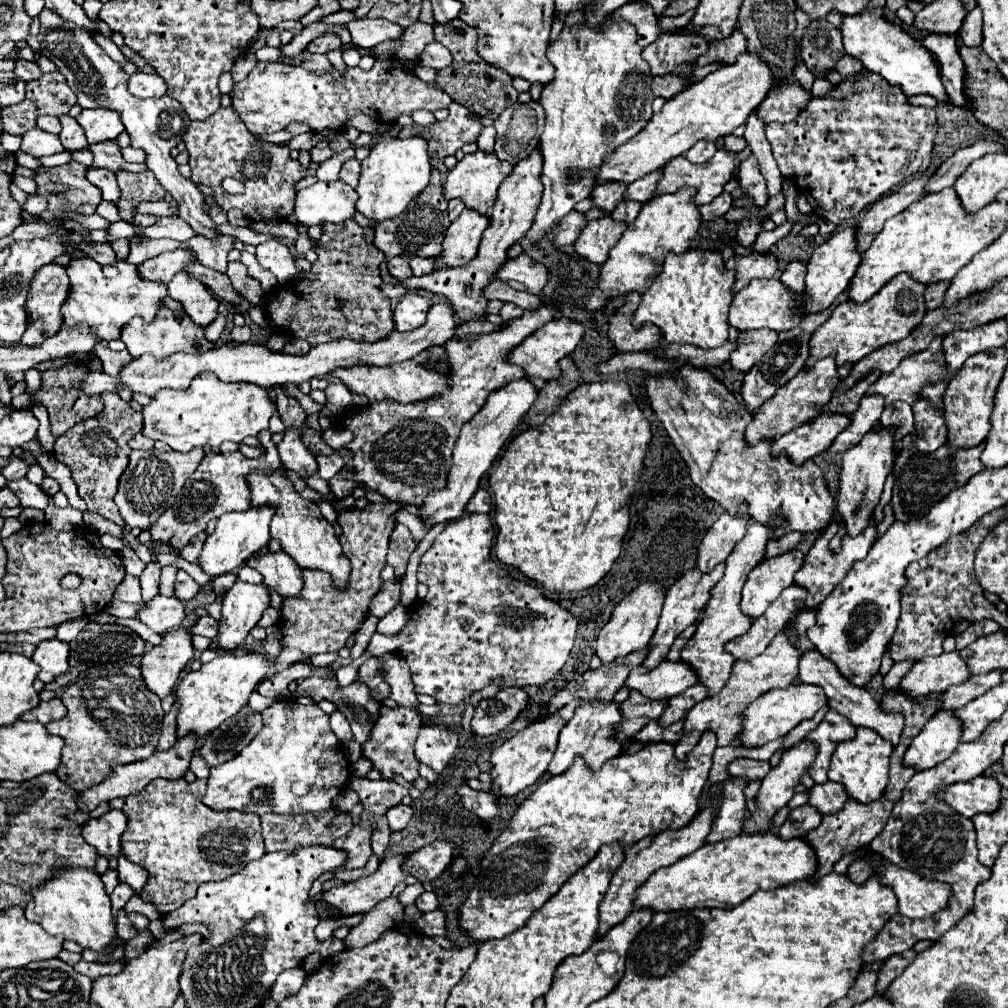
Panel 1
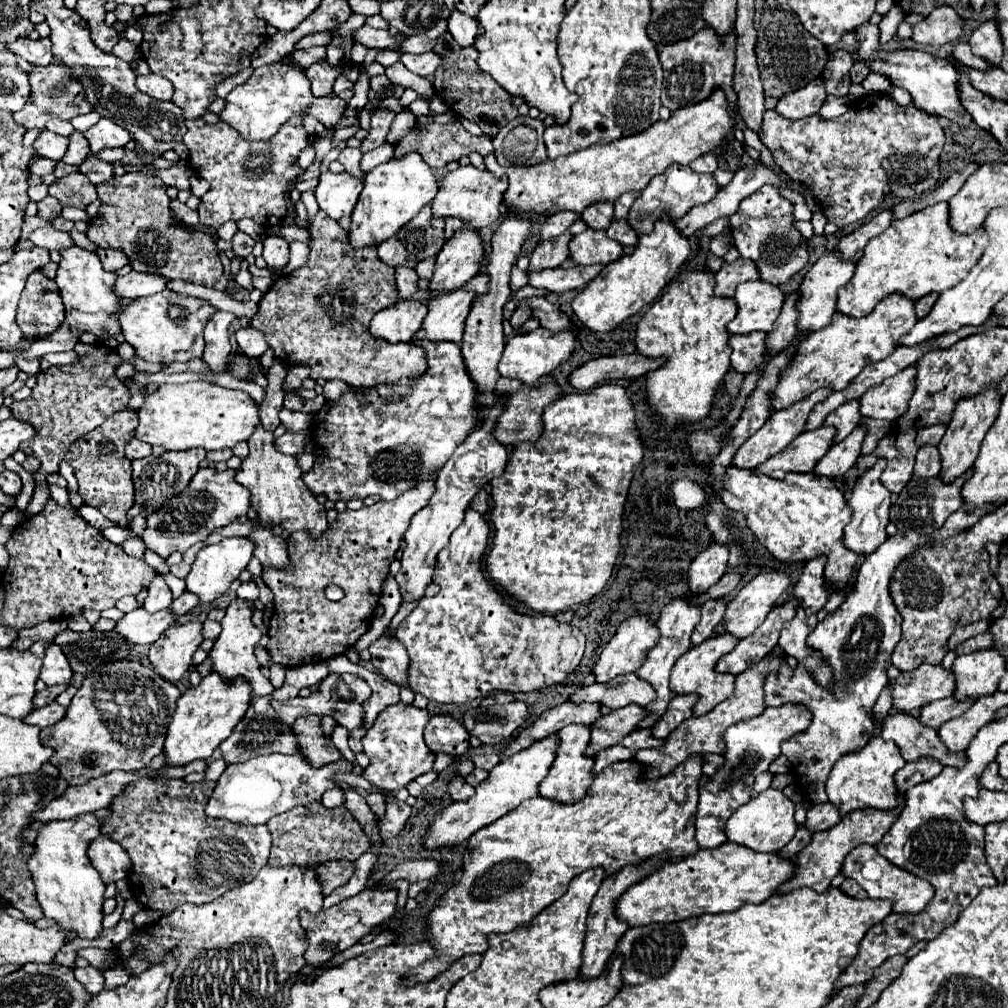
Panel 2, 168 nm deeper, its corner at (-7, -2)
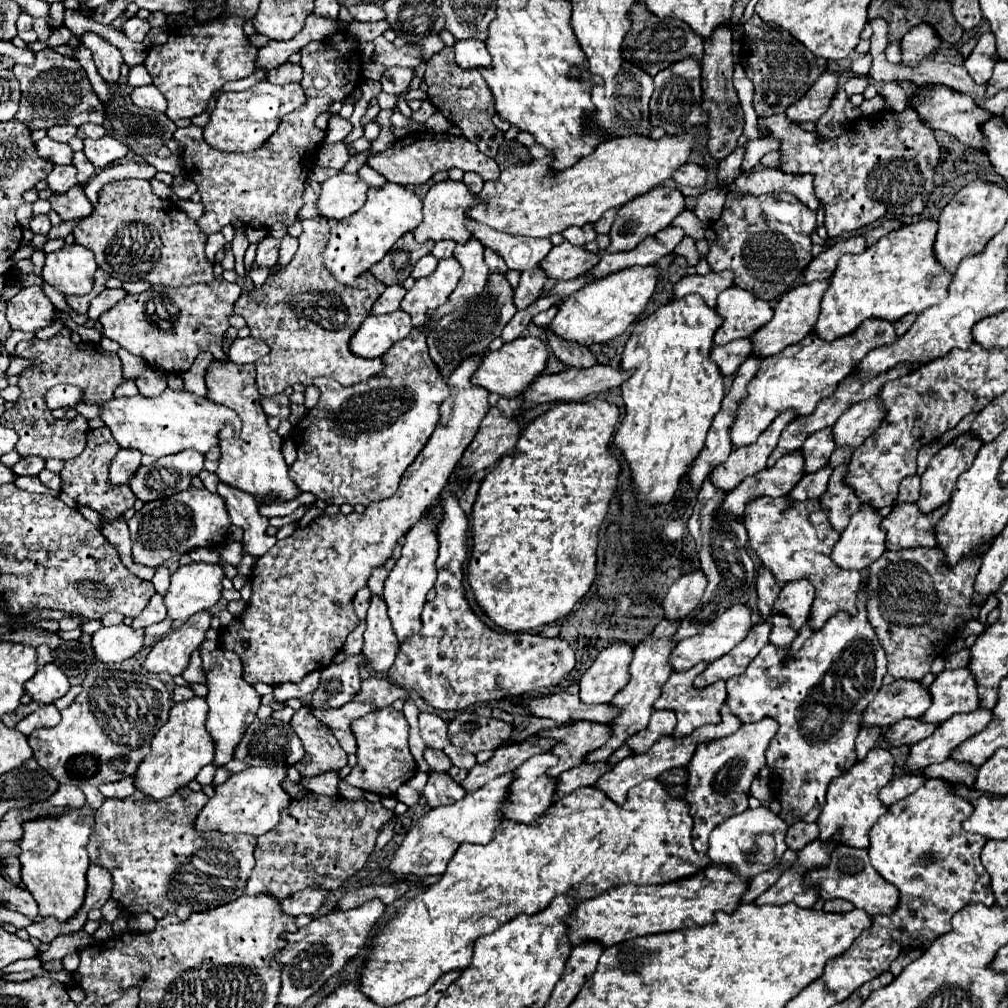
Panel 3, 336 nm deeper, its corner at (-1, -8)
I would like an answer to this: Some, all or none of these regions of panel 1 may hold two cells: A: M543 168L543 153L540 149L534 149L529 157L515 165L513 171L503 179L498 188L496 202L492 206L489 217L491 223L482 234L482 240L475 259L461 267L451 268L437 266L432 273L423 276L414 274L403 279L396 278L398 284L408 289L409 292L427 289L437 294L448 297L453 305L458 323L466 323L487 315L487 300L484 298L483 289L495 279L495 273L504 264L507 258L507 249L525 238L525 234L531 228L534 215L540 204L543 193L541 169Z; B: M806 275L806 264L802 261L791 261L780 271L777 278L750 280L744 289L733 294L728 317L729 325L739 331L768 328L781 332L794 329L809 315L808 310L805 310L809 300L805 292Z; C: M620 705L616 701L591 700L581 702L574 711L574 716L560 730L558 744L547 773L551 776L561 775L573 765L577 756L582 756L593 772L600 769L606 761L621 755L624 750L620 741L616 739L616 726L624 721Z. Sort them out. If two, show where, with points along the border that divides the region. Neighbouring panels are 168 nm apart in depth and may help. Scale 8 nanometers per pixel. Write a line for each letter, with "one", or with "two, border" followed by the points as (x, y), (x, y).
A: one
B: two, border (778, 276), (793, 291), (804, 292)
C: one

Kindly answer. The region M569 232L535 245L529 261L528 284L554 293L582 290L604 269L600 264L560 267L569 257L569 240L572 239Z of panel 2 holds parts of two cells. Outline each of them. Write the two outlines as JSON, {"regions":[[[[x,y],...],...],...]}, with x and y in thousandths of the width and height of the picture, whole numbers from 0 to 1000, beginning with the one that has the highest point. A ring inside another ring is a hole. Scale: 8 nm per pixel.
{"regions":[[[[563,228],[548,239],[531,243],[526,254],[524,270],[540,269],[556,265],[564,255],[564,238],[567,232]]],[[[572,263],[558,267],[544,267],[540,269],[524,270],[524,282],[550,291],[562,291],[577,288],[585,279],[599,267],[598,263]]]]}

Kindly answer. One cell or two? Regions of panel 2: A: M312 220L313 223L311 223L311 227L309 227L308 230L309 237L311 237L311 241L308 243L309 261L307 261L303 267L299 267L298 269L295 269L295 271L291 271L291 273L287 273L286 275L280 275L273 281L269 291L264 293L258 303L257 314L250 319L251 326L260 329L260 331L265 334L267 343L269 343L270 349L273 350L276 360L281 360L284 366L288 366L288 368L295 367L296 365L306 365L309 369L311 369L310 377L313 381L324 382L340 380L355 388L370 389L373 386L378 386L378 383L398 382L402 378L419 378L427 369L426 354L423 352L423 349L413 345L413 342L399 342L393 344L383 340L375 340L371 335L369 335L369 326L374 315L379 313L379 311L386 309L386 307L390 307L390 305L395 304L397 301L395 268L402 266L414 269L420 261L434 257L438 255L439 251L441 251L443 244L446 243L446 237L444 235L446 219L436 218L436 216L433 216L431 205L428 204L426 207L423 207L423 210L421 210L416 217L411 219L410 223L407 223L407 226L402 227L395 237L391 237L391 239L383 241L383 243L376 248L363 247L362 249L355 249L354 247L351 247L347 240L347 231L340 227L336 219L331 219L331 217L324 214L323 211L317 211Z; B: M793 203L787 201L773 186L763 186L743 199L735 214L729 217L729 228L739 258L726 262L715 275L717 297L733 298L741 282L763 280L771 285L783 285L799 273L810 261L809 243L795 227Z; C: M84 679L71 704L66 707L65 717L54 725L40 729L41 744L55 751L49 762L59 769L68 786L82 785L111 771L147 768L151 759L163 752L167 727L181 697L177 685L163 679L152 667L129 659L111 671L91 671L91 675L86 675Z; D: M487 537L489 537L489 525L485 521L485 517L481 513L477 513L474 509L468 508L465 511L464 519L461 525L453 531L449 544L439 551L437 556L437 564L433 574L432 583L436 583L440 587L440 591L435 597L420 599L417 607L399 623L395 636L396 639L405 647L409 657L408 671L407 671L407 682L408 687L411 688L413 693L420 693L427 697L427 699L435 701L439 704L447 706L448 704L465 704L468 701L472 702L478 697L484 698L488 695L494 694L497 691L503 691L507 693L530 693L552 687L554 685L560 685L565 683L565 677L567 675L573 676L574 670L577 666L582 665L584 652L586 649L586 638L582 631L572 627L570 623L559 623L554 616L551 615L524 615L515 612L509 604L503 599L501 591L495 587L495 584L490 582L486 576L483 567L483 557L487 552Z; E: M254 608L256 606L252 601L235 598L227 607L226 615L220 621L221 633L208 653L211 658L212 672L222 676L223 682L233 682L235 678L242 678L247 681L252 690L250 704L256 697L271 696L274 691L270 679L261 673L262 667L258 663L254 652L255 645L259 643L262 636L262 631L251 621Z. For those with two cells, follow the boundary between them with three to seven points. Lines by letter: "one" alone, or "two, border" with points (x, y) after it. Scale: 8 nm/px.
A: two, border (376, 247), (378, 257), (394, 268)
B: two, border (739, 258), (750, 258), (754, 262), (760, 279)
C: one
D: one
E: one

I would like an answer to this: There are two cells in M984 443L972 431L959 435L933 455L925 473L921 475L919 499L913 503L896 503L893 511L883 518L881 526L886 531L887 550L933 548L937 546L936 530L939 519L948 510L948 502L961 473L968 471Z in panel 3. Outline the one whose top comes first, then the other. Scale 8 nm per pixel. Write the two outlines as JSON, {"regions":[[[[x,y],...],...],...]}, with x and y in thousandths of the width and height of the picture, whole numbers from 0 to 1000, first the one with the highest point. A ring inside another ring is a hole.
{"regions":[[[[959,428],[959,430],[951,432],[944,439],[938,441],[926,451],[920,466],[914,471],[913,490],[909,498],[914,507],[927,507],[941,498],[951,471],[962,465],[974,441],[976,439],[973,438],[970,433],[967,433],[964,428]]],[[[909,498],[906,499],[889,499],[886,507],[876,514],[874,522],[879,527],[880,546],[892,547],[893,545],[907,544],[926,544],[930,542],[929,526],[932,515],[938,511],[940,506],[940,499],[934,501],[931,505],[923,508],[916,508],[912,505]]]]}

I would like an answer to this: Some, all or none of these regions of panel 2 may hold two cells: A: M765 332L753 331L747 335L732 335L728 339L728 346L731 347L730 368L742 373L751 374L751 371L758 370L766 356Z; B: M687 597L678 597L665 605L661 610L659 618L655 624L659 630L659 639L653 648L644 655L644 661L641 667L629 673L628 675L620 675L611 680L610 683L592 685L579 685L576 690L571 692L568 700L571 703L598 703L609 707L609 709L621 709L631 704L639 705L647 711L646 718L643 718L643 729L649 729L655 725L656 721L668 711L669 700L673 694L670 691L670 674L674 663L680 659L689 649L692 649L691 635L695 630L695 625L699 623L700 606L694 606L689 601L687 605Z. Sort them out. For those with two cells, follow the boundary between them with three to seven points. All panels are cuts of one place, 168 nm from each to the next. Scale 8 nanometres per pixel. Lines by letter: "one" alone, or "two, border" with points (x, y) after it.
A: one
B: two, border (633, 673), (644, 680), (655, 692), (655, 697), (643, 707)

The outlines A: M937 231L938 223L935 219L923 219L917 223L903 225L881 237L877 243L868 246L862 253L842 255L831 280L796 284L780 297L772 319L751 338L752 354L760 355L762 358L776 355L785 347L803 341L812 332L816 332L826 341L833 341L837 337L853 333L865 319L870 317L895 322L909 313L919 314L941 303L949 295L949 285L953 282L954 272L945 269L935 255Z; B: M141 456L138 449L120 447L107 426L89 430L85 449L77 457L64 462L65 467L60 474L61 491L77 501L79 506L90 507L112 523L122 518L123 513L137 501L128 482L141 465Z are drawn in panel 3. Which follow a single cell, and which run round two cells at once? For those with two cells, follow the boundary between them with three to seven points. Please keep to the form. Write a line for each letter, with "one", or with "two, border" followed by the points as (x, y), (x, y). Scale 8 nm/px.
A: two, border (830, 280), (828, 288), (820, 301), (818, 319), (812, 329), (813, 331)
B: two, border (122, 448), (110, 461), (108, 477), (114, 483), (127, 484)

